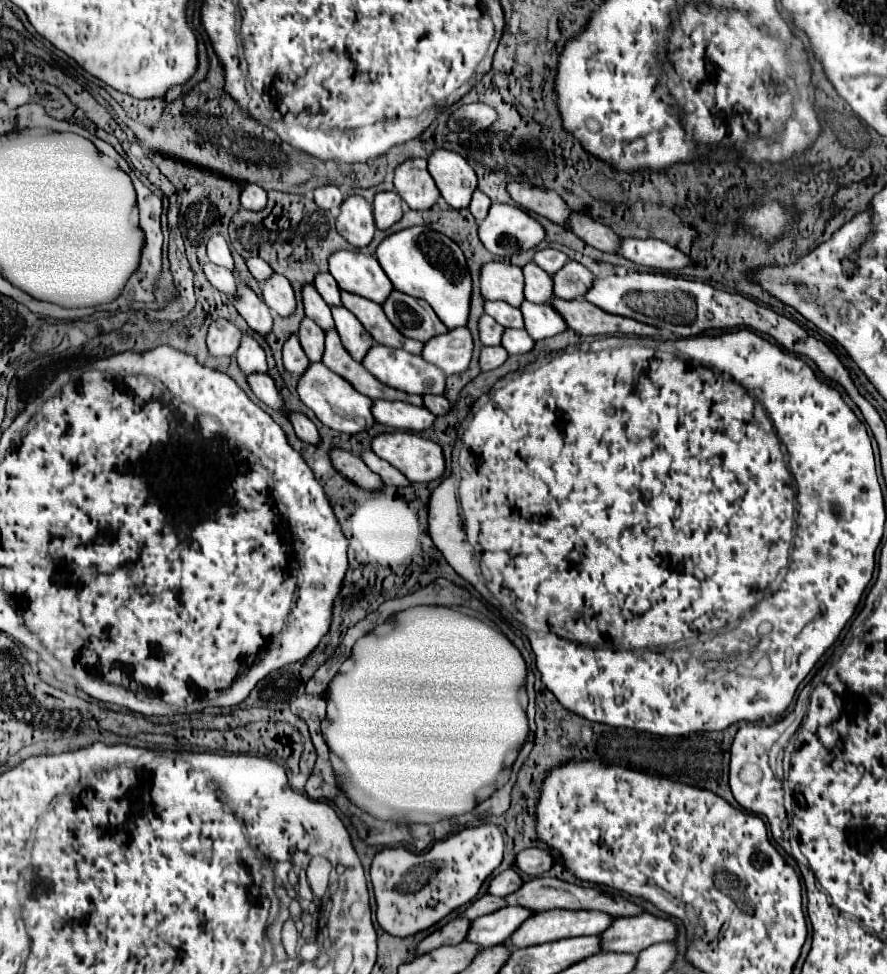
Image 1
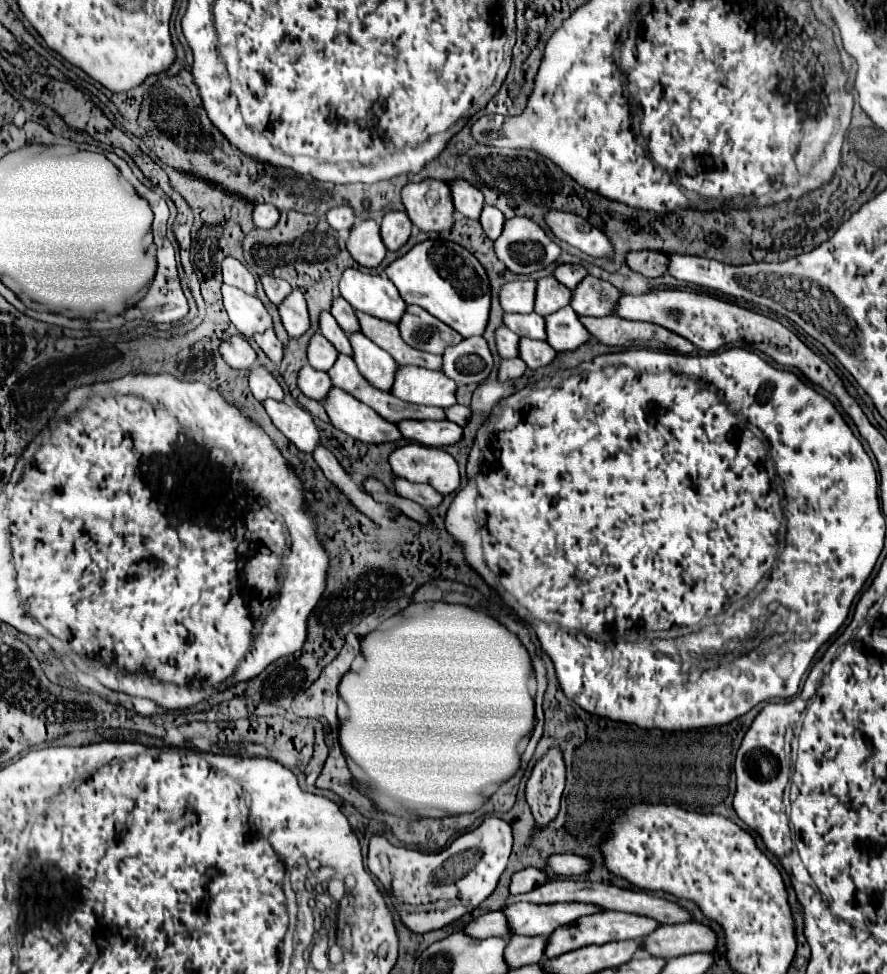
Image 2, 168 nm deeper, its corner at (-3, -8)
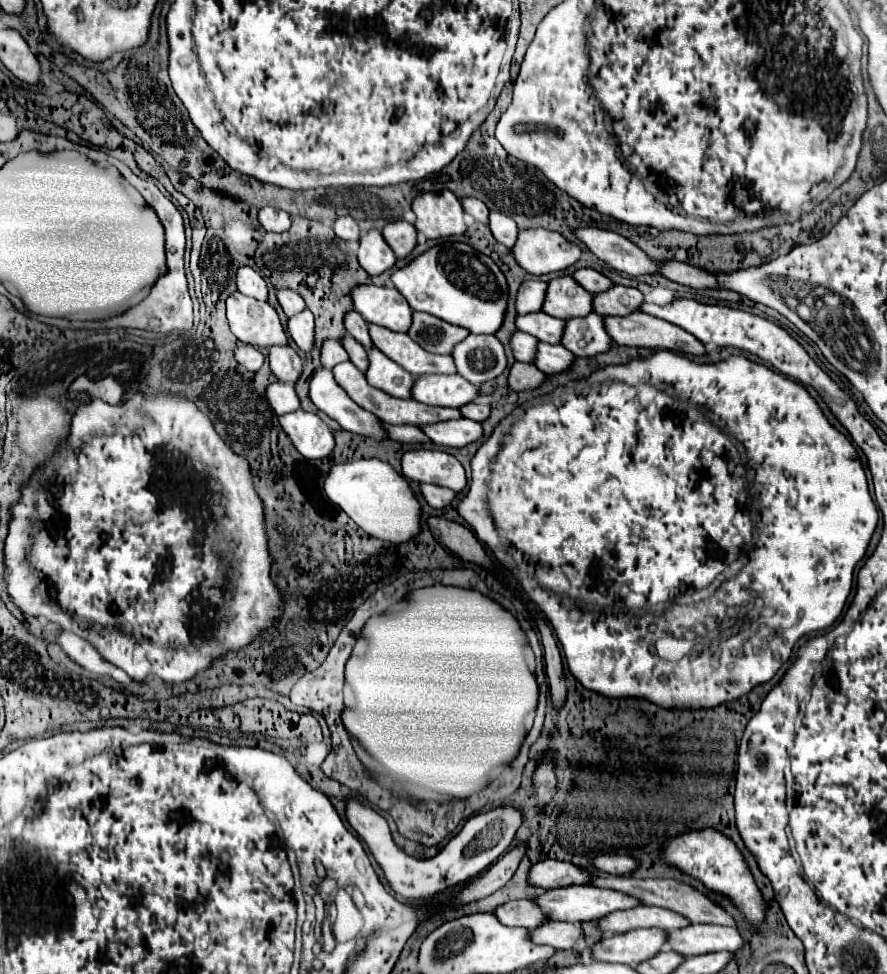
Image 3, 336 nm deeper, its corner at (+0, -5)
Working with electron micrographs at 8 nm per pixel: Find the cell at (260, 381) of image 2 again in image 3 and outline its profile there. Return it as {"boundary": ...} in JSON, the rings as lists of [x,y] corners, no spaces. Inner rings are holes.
{"boundary":[[[273,382],[271,386],[267,386],[267,398],[269,398],[271,408],[273,408],[279,416],[289,414],[289,412],[301,408],[301,402],[299,402],[299,396],[297,396],[297,392],[295,392],[295,386],[291,386],[291,384]]]}

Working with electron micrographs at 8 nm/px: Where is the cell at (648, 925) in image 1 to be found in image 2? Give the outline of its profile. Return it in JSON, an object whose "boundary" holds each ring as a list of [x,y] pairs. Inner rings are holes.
{"boundary":[[[676,923],[660,925],[652,935],[642,937],[644,953],[652,957],[678,957],[684,953],[704,951],[710,953],[716,947],[716,935],[710,927],[700,923]]]}

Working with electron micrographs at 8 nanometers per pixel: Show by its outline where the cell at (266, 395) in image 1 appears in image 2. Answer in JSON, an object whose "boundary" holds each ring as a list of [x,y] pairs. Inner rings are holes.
{"boundary":[[[264,401],[264,409],[272,423],[304,453],[312,453],[318,445],[318,429],[312,415],[300,407],[290,407],[284,401]]]}

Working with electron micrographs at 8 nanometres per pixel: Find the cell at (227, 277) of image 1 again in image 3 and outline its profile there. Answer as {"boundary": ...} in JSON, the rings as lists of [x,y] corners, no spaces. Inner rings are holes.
{"boundary":[[[241,292],[227,298],[227,320],[231,332],[243,342],[259,348],[285,346],[287,334],[273,306]]]}

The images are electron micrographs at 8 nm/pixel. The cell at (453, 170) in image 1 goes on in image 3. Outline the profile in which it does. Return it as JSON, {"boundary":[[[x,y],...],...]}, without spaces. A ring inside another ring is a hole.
{"boundary":[[[463,198],[461,204],[463,204],[465,212],[471,214],[477,222],[483,222],[483,224],[489,222],[489,208],[481,200],[477,200],[477,198]]]}

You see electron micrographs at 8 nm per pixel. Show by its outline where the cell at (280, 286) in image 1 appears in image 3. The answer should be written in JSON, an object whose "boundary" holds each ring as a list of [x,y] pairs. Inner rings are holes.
{"boundary":[[[303,310],[301,314],[289,318],[289,334],[295,340],[295,344],[303,352],[311,352],[315,344],[315,326],[313,326],[313,314],[309,310]]]}

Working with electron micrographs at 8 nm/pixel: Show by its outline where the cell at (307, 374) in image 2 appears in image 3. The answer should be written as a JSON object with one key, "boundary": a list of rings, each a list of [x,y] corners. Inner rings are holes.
{"boundary":[[[321,368],[311,378],[309,396],[313,404],[325,412],[329,418],[341,424],[343,430],[349,430],[359,436],[367,436],[373,440],[387,440],[387,432],[383,428],[383,422],[375,418],[369,410],[357,406],[347,392],[335,382],[333,372],[327,368]]]}

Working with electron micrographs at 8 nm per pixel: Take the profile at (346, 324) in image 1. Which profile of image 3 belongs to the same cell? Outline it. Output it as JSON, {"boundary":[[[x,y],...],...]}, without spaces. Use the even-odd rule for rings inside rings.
{"boundary":[[[371,348],[369,352],[369,370],[367,370],[367,382],[389,396],[395,398],[411,398],[409,390],[413,388],[415,376],[391,362],[381,350]]]}

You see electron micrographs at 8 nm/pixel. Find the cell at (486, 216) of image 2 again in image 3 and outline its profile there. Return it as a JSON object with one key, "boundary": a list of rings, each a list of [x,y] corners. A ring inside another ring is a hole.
{"boundary":[[[491,212],[491,216],[489,216],[489,228],[491,228],[495,240],[499,240],[501,244],[505,244],[507,248],[513,248],[515,246],[519,228],[517,228],[517,224],[509,216]]]}

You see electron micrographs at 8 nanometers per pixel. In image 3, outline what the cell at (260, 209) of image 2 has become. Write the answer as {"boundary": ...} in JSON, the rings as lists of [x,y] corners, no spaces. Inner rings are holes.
{"boundary":[[[265,206],[259,210],[259,222],[267,232],[285,232],[291,226],[291,216],[279,208]]]}

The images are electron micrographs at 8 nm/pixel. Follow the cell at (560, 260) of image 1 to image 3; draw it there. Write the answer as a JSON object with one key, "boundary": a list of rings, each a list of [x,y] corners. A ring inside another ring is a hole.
{"boundary":[[[581,268],[581,270],[577,270],[577,272],[573,274],[573,278],[575,278],[581,286],[585,286],[585,290],[589,290],[591,294],[601,294],[601,292],[605,292],[605,290],[609,290],[609,288],[613,286],[613,282],[611,282],[607,276],[599,274],[597,270],[591,270],[591,268]]]}

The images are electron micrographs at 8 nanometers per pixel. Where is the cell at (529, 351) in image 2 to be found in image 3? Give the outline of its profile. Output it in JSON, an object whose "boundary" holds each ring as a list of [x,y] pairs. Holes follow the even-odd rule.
{"boundary":[[[541,342],[539,348],[537,348],[537,358],[535,358],[535,364],[539,366],[539,370],[543,370],[545,374],[559,374],[559,372],[565,372],[573,366],[575,362],[575,354],[565,350],[565,346],[561,344],[545,344]]]}

